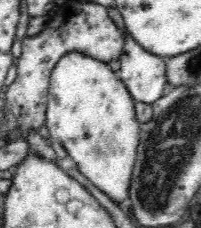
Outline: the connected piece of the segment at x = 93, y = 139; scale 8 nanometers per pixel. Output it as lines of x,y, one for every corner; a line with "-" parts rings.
70,51
58,60
50,74
48,111
45,124
52,141
62,143
67,155
77,163
77,169
92,183
106,191
106,195
120,203
128,197
128,189
137,160
140,141
140,122
136,117
136,105
126,84
117,76
108,62
100,61
81,51

